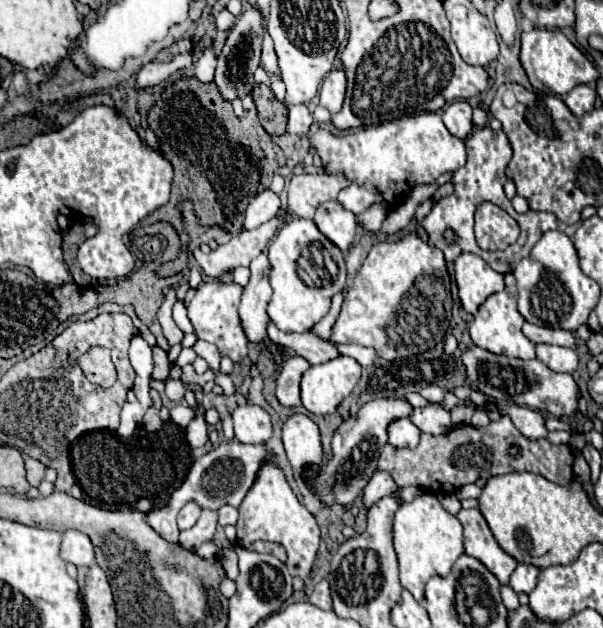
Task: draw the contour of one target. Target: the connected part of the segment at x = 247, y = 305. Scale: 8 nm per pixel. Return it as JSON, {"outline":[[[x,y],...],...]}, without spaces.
{"outline":[[[261,253],[255,261],[251,261],[251,277],[249,283],[243,287],[243,297],[239,305],[239,317],[243,323],[243,329],[247,333],[247,339],[257,343],[267,337],[267,303],[271,299],[271,263],[267,259],[267,253]]]}

